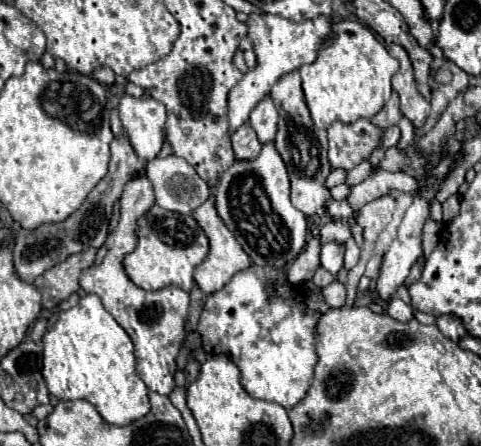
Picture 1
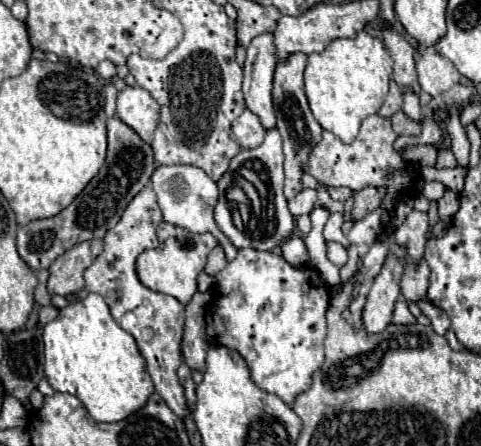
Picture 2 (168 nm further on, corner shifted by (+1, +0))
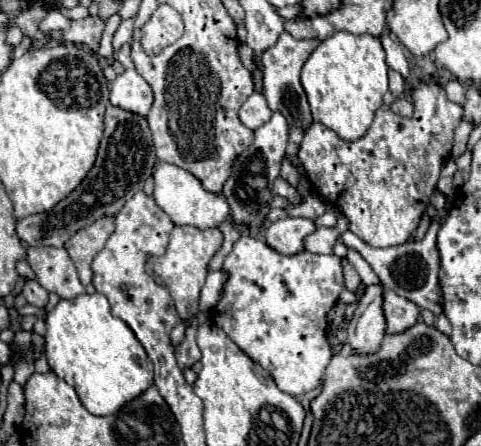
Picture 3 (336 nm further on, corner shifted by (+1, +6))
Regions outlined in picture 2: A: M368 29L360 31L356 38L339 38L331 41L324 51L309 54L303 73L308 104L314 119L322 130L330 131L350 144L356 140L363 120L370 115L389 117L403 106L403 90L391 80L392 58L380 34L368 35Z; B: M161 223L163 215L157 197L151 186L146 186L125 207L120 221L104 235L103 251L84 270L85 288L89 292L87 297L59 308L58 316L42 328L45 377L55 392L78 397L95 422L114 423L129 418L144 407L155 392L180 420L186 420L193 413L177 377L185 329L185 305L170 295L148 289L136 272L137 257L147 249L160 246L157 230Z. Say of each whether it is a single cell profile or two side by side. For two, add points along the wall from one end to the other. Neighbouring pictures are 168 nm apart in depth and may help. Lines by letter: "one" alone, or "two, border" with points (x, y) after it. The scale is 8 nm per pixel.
A: two, border (390, 79), (383, 102), (377, 110), (378, 113)
B: two, border (89, 293), (97, 292), (101, 296), (111, 316), (135, 341), (155, 391)

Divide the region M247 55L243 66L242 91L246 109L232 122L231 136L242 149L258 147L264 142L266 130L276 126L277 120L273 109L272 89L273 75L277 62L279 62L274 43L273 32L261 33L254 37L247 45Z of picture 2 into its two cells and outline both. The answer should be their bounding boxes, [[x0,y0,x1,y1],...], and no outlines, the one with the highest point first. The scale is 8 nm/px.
[[242,32,279,129],[231,108,266,149]]

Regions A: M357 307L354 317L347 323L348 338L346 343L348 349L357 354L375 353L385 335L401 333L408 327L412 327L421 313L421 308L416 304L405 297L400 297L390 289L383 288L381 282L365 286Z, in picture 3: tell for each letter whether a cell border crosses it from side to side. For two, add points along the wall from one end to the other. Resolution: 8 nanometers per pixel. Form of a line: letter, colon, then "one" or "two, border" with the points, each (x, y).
A: two, border (383, 288), (382, 307), (385, 317), (386, 334)

